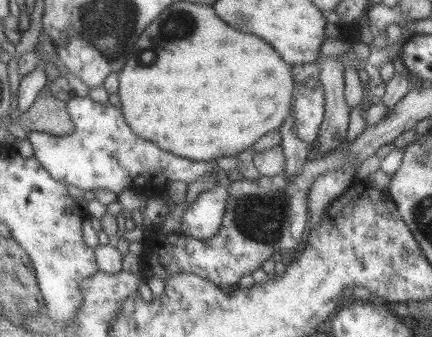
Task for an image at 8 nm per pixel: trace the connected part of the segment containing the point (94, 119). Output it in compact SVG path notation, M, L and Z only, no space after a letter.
M73 95L73 97L64 100L64 104L66 112L74 124L74 132L69 137L50 137L45 132L31 131L26 133L26 139L32 145L34 157L53 180L65 183L67 188L76 194L84 191L95 193L99 189L105 189L118 195L124 190L134 189L132 179L147 179L147 183L151 183L151 187L155 187L155 191L163 191L163 189L167 189L167 183L174 181L186 184L193 183L201 180L205 173L209 173L216 178L215 189L203 193L203 199L195 201L195 215L201 215L201 221L195 223L195 233L189 233L189 235L195 239L207 239L216 234L222 222L223 208L225 208L227 190L229 190L231 181L227 177L227 173L217 166L215 160L209 162L191 161L162 151L149 141L145 142L143 138L139 138L131 132L131 129L125 123L120 108L109 104L109 102L98 103L91 100L88 95L83 97Z

